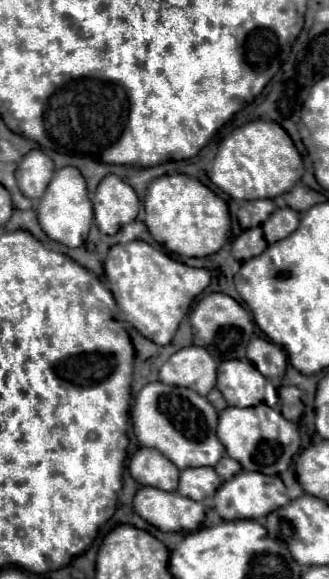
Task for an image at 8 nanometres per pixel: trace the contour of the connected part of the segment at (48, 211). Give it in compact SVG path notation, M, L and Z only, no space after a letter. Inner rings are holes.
M66 166L56 170L52 182L48 184L46 194L40 200L38 206L38 222L42 226L42 230L56 242L68 246L68 248L78 248L86 242L88 238L88 230L92 226L94 214L92 214L92 202L88 198L88 190L86 190L86 180L80 174L78 168L74 166Z

